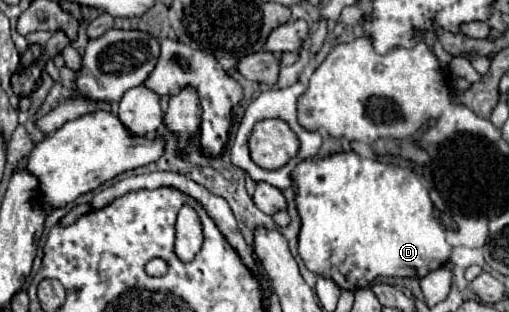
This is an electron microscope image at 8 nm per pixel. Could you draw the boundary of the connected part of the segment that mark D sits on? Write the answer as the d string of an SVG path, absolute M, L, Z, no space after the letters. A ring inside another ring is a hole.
M350 149L328 157L304 159L304 163L292 171L292 189L302 223L298 233L298 255L310 273L332 279L344 291L370 287L380 275L422 279L430 271L440 269L452 255L452 245L446 241L442 223L434 217L428 191L410 167L366 159Z

